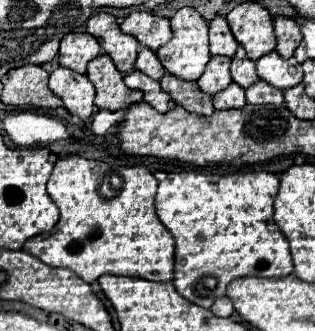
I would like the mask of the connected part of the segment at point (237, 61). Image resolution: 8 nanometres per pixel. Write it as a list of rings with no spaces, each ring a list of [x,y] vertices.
[[[242,45],[238,47],[236,55],[232,57],[232,69],[230,71],[232,71],[232,81],[242,85],[242,87],[250,87],[252,83],[258,81],[256,63],[246,57],[246,51]]]

